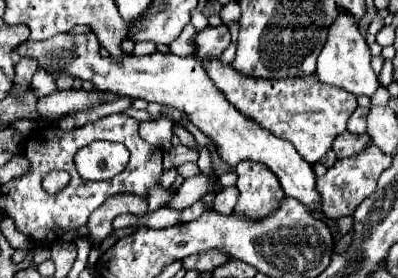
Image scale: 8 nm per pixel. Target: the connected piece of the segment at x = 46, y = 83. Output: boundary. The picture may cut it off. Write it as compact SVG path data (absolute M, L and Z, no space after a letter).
M38 69L32 77L32 89L38 93L38 95L50 95L56 91L56 79L46 71L46 69Z

